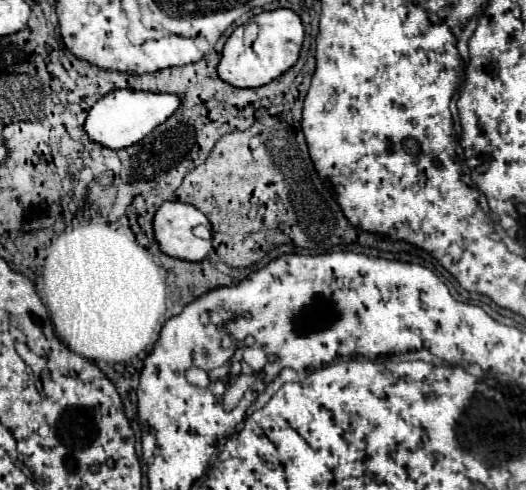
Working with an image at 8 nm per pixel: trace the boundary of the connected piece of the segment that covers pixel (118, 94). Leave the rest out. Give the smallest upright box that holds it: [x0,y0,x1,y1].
[85,88,183,150]

